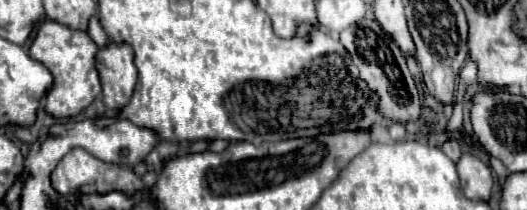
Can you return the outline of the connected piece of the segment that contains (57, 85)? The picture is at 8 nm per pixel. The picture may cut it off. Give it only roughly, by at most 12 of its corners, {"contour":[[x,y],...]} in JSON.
{"contour":[[43,21],[29,55],[53,75],[45,111],[73,117],[101,93],[87,31]]}

